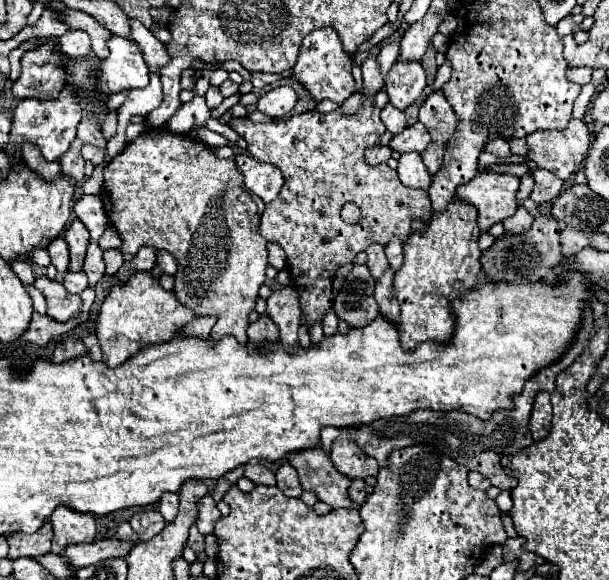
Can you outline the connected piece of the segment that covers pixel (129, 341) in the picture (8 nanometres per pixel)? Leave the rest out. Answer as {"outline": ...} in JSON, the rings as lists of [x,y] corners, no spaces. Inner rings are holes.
{"outline":[[[149,271],[131,275],[127,283],[111,289],[99,311],[97,339],[105,355],[105,363],[109,367],[119,367],[143,347],[171,341],[193,317],[193,311],[179,305],[175,295],[165,291]]]}

